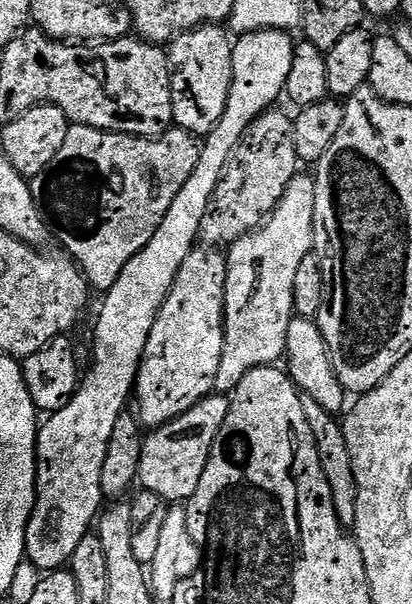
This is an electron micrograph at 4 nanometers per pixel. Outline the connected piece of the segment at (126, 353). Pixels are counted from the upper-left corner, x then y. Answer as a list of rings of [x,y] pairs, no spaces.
[[[257,29],[255,33],[241,34],[233,42],[232,75],[234,82],[228,95],[228,107],[224,107],[222,121],[216,123],[211,133],[205,134],[202,141],[200,163],[196,163],[196,171],[180,187],[180,195],[172,199],[172,207],[168,207],[168,215],[164,215],[164,223],[156,227],[156,235],[120,271],[120,279],[104,295],[106,301],[98,313],[98,322],[94,325],[94,354],[90,357],[90,374],[81,378],[78,390],[72,399],[60,411],[49,414],[41,422],[38,431],[38,474],[36,475],[37,499],[34,500],[34,510],[28,519],[26,528],[26,556],[25,560],[40,571],[58,571],[69,566],[72,551],[76,551],[80,539],[91,532],[96,518],[104,505],[101,491],[101,471],[104,468],[104,459],[108,452],[108,439],[112,439],[112,431],[116,419],[127,408],[134,391],[134,380],[138,377],[138,368],[144,355],[144,347],[148,343],[148,335],[152,335],[152,323],[156,323],[160,307],[164,299],[168,299],[170,290],[174,288],[174,280],[180,271],[180,263],[188,259],[188,255],[196,247],[199,240],[200,219],[204,219],[204,207],[208,199],[212,199],[212,191],[216,187],[222,169],[230,157],[230,152],[236,147],[240,135],[260,114],[266,112],[275,104],[279,96],[283,96],[288,83],[288,71],[292,71],[292,55],[294,54],[295,38],[285,29]]]

